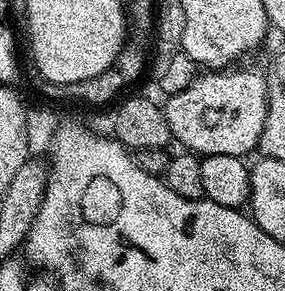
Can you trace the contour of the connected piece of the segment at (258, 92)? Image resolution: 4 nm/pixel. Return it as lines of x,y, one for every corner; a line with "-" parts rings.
229,67
215,71
204,71
192,78
192,82
182,91
171,94
162,108
166,123
170,123
173,142
187,152
200,157
210,155
234,155
247,158
251,149
255,150
260,143
262,127
268,114
268,78
256,69

